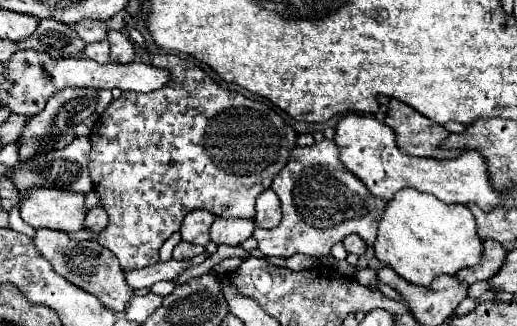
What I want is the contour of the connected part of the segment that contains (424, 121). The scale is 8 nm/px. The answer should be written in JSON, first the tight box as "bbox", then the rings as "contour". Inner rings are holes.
{"bbox":[377,97,463,159],"contour":[[[377,97],[381,103],[389,107],[385,123],[395,131],[397,145],[407,155],[417,157],[433,157],[433,159],[451,159],[463,153],[461,149],[449,151],[443,149],[441,143],[449,137],[449,131],[409,107],[395,97]]]}

